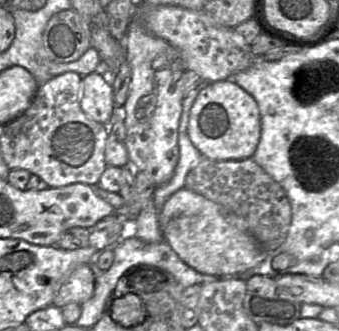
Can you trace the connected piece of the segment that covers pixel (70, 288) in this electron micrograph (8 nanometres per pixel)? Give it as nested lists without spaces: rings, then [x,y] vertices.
[[[88,265],[78,266],[56,293],[52,305],[62,308],[67,304],[83,304],[89,300],[95,289],[95,276]]]

